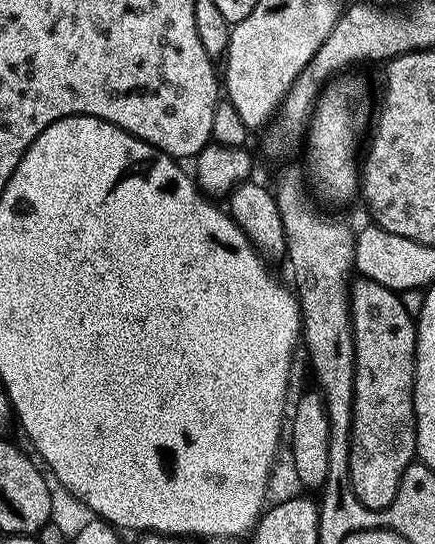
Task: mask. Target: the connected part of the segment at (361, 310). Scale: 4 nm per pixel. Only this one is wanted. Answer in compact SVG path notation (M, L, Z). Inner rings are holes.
M356 276L349 286L351 294L351 330L355 340L355 390L353 391L353 427L351 428L351 450L349 451L349 475L351 476L351 486L357 495L357 499L365 507L370 509L388 509L394 501L401 495L399 489L403 485L403 476L408 476L413 462L417 457L415 447L415 334L417 332L417 321L407 310L404 299L398 292L389 287L375 283L373 279L363 276Z

